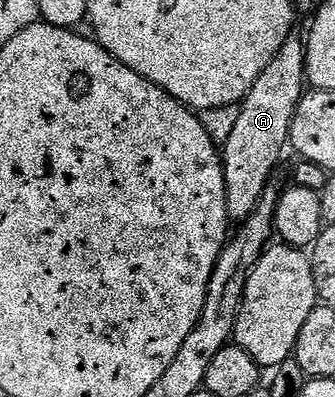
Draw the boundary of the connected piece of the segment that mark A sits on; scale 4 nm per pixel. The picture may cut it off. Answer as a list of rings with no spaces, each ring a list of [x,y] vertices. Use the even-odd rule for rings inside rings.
[[[292,35],[276,51],[272,63],[260,71],[256,83],[252,83],[252,91],[239,104],[239,114],[237,116],[236,127],[227,137],[220,149],[222,166],[224,167],[224,183],[226,184],[226,202],[228,203],[228,215],[231,222],[241,223],[260,203],[264,191],[271,184],[270,176],[274,173],[274,168],[278,165],[278,160],[282,157],[282,152],[287,152],[290,140],[290,128],[292,119],[296,115],[296,107],[302,102],[304,90],[307,88],[306,80],[306,43],[298,35]]]

